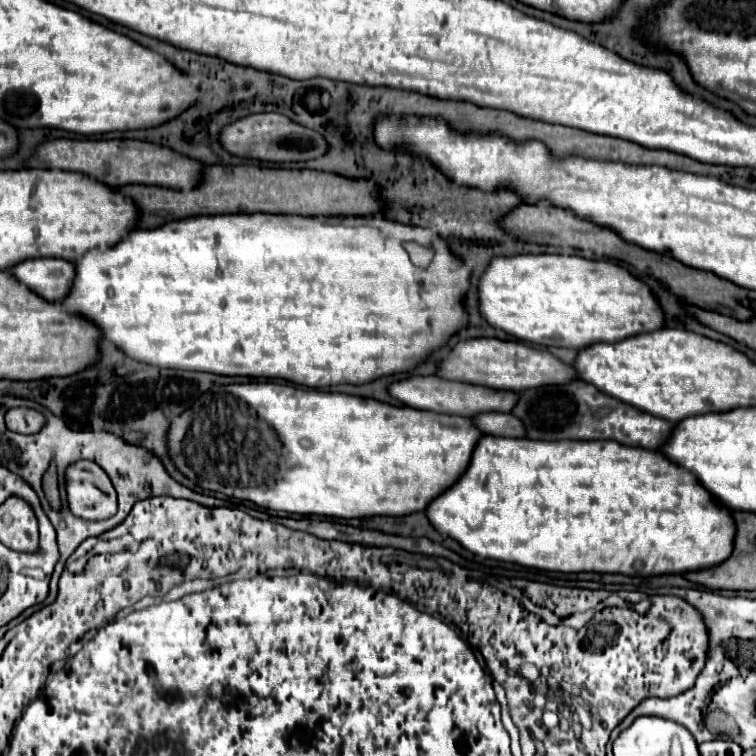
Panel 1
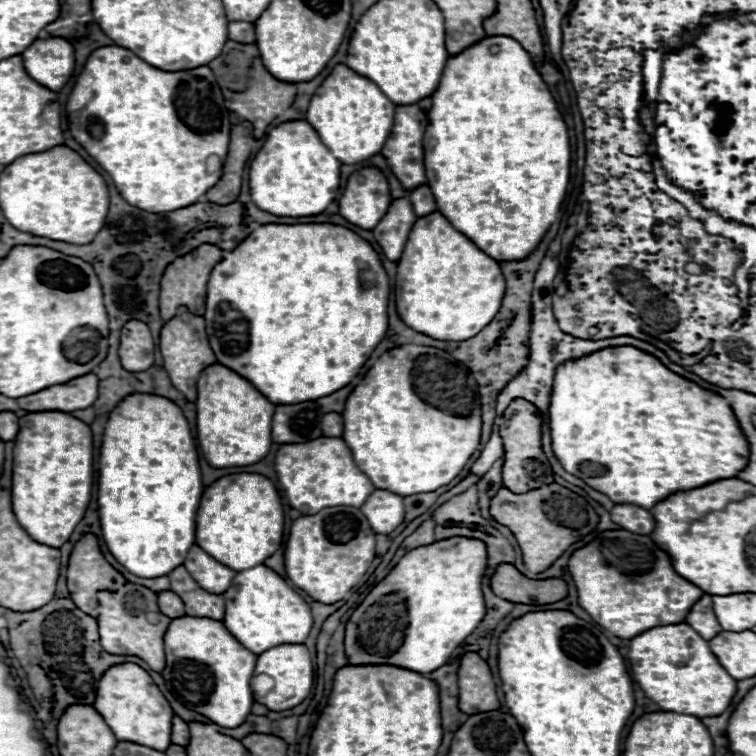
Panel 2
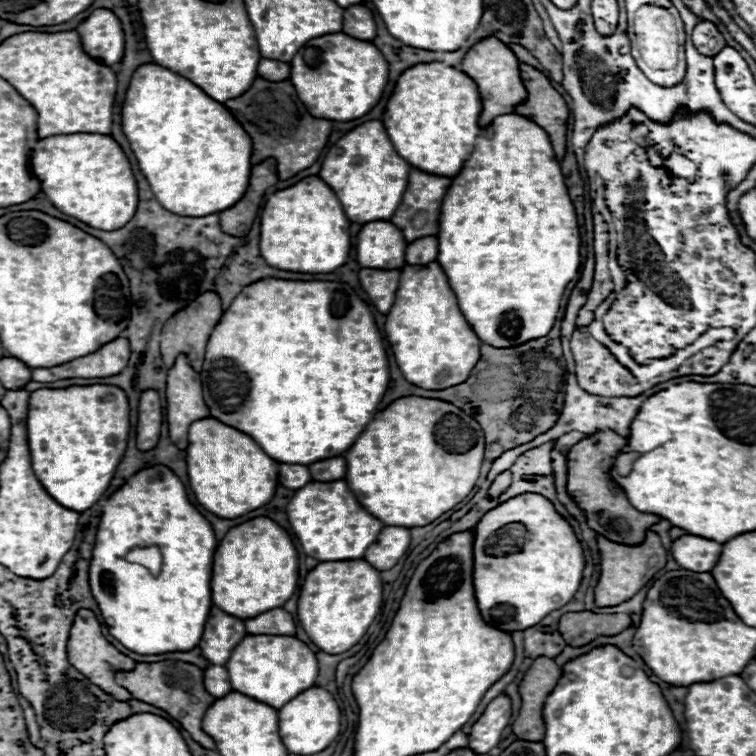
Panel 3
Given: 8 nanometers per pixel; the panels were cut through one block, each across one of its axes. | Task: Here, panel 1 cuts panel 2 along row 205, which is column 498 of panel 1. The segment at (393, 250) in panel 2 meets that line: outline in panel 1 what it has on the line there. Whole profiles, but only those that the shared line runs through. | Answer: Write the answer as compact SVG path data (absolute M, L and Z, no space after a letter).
M410 376L398 382L392 382L388 386L388 392L392 398L400 400L406 406L418 408L418 410L432 410L438 414L456 414L456 416L474 416L478 412L510 412L518 394L506 392L506 390L488 390L484 386L472 386L472 384L460 384L442 380L438 376Z

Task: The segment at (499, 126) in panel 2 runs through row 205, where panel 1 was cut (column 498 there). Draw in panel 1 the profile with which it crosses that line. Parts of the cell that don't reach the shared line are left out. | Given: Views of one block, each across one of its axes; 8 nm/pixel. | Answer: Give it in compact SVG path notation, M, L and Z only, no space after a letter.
M482 436L472 452L472 460L464 474L440 496L436 496L426 508L426 518L430 524L456 540L468 552L480 558L492 558L500 562L512 562L528 568L550 570L550 572L614 572L626 576L658 576L658 574L682 574L698 568L708 568L720 564L732 552L734 542L734 522L730 518L730 510L714 498L706 488L700 486L692 474L676 464L672 464L664 454L656 450L620 446L612 440L568 440L568 442L544 442L544 440L528 440L528 438L496 438Z

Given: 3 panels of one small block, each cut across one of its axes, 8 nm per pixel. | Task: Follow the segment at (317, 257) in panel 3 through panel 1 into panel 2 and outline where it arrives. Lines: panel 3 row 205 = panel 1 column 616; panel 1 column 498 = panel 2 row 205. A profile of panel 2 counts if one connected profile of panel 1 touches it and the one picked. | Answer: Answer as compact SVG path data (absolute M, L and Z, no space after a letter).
M306 120L284 122L268 134L266 144L250 164L252 202L274 216L300 218L322 214L338 196L340 166Z

